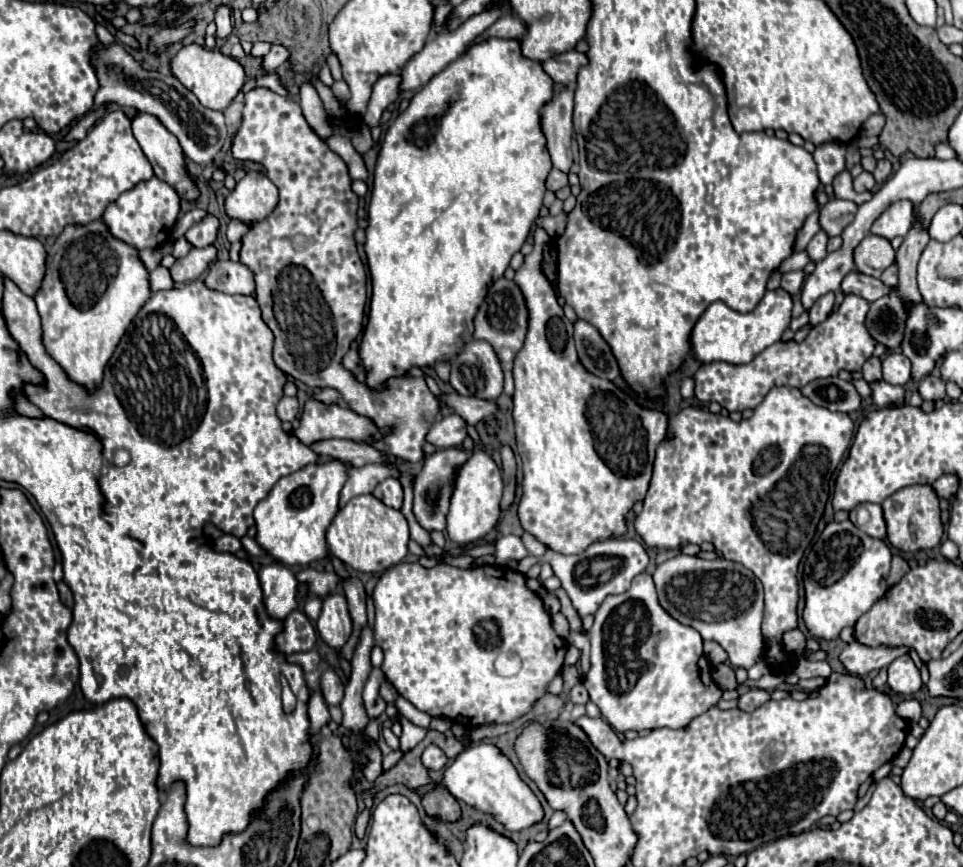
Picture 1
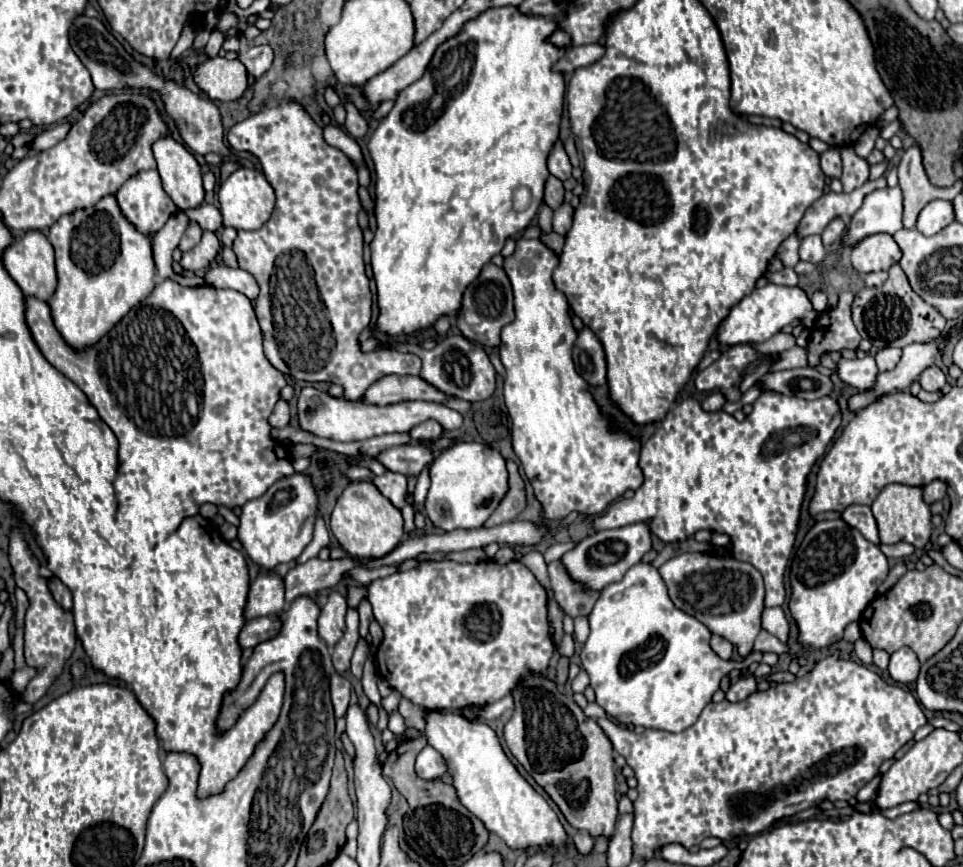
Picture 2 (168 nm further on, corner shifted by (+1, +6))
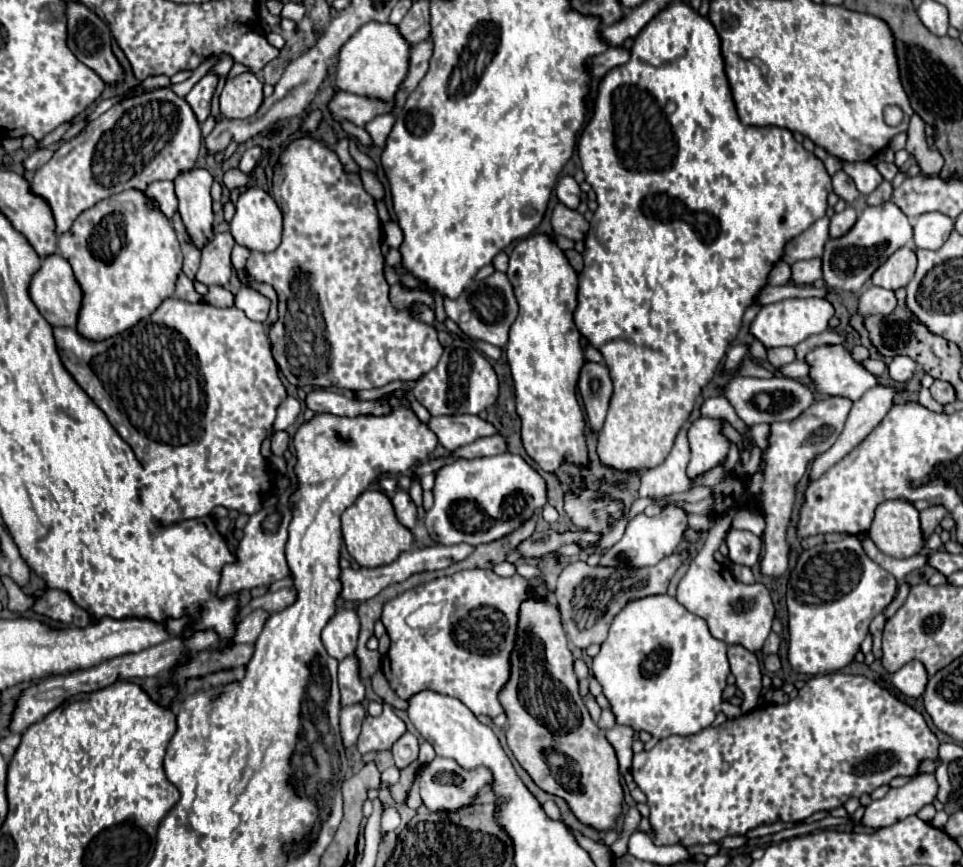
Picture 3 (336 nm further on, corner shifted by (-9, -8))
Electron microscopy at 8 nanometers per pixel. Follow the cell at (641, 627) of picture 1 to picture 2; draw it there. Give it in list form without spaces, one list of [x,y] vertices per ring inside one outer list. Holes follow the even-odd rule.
[[[645,562],[635,564],[635,568],[631,568],[631,572],[627,572],[627,576],[621,582],[603,588],[593,612],[589,614],[589,624],[591,634],[583,646],[581,664],[591,678],[589,686],[595,690],[597,704],[607,712],[607,716],[611,716],[619,724],[681,732],[697,722],[701,710],[711,702],[711,696],[719,690],[719,682],[725,674],[729,674],[734,668],[743,671],[753,662],[762,662],[763,654],[757,651],[740,662],[721,660],[709,646],[711,632],[707,630],[707,626],[671,604],[667,588],[657,568]],[[649,640],[661,642],[661,654],[633,654]]]

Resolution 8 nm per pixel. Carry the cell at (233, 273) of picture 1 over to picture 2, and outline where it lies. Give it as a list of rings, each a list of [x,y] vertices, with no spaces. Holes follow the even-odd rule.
[[[213,264],[205,276],[203,276],[205,284],[215,286],[215,288],[231,288],[237,290],[241,294],[245,294],[249,300],[255,300],[259,294],[259,286],[257,280],[241,268],[229,268],[225,264]]]

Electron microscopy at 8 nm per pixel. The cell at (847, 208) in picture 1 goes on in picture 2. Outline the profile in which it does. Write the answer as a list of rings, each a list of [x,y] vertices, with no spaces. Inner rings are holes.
[[[883,178],[877,182],[867,182],[851,194],[845,194],[845,192],[823,194],[819,200],[815,200],[815,204],[811,204],[811,208],[807,208],[797,228],[799,236],[805,238],[811,234],[821,234],[831,220],[853,216],[863,206],[863,198],[877,188],[883,188]]]

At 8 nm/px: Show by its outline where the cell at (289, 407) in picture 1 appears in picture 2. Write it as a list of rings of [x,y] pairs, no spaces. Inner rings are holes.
[[[279,400],[275,404],[273,414],[269,416],[269,424],[275,426],[275,428],[283,428],[283,426],[287,426],[287,422],[289,422],[289,402],[287,400]]]

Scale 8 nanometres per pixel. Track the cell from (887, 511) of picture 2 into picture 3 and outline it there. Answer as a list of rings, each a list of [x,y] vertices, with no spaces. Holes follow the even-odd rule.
[[[889,500],[877,506],[867,534],[883,554],[893,558],[909,558],[919,554],[925,544],[919,512],[913,504],[903,500]]]

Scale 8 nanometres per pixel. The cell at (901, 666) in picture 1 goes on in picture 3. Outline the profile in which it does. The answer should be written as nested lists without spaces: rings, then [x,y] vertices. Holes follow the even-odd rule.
[[[911,660],[907,662],[903,668],[899,668],[891,682],[895,684],[897,690],[901,690],[905,696],[911,696],[911,698],[919,698],[923,692],[925,692],[925,686],[927,686],[927,672],[925,672],[925,666],[919,662],[919,660]]]

